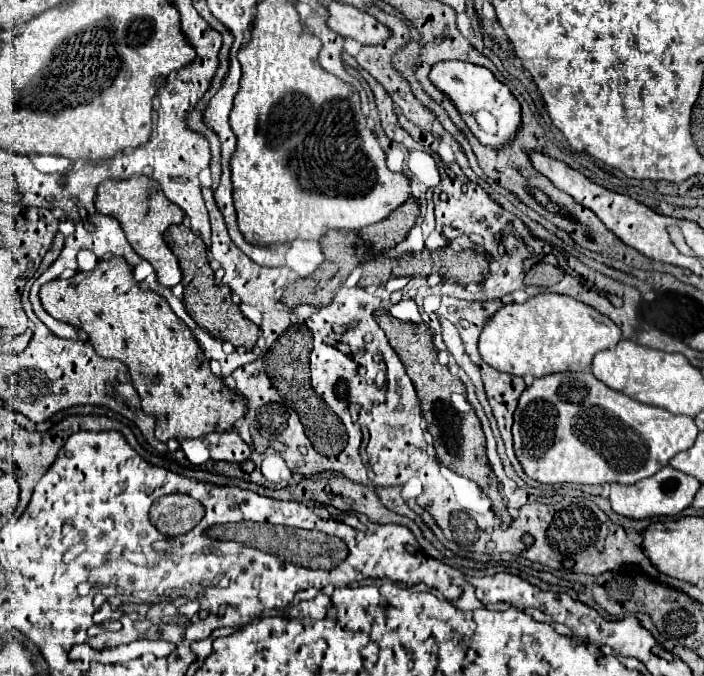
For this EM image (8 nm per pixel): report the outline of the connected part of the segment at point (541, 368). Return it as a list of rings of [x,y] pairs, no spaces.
[[[538,294],[524,304],[502,306],[480,334],[480,356],[486,364],[514,376],[546,376],[554,372],[586,372],[600,350],[614,348],[622,330],[604,314],[564,294]]]

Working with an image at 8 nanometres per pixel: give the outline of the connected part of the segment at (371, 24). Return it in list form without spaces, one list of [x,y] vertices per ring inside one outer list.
[[[330,2],[328,10],[328,28],[344,38],[354,38],[362,46],[378,46],[392,36],[392,32],[384,24],[380,24],[364,10],[340,2]]]

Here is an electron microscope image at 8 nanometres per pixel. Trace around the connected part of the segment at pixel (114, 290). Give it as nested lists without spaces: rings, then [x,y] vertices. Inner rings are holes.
[[[114,256],[110,260],[100,260],[92,272],[76,272],[72,278],[56,278],[40,288],[40,300],[48,314],[56,320],[64,320],[88,334],[94,350],[102,358],[122,360],[142,398],[142,412],[156,420],[156,438],[166,442],[168,438],[204,438],[210,432],[224,432],[234,428],[234,424],[246,414],[246,398],[230,390],[224,380],[212,374],[210,364],[196,342],[190,328],[174,314],[166,298],[142,288],[134,276],[132,266],[122,258]]]

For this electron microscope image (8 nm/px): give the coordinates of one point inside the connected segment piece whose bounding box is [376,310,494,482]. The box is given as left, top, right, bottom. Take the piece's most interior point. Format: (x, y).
(456, 433)

